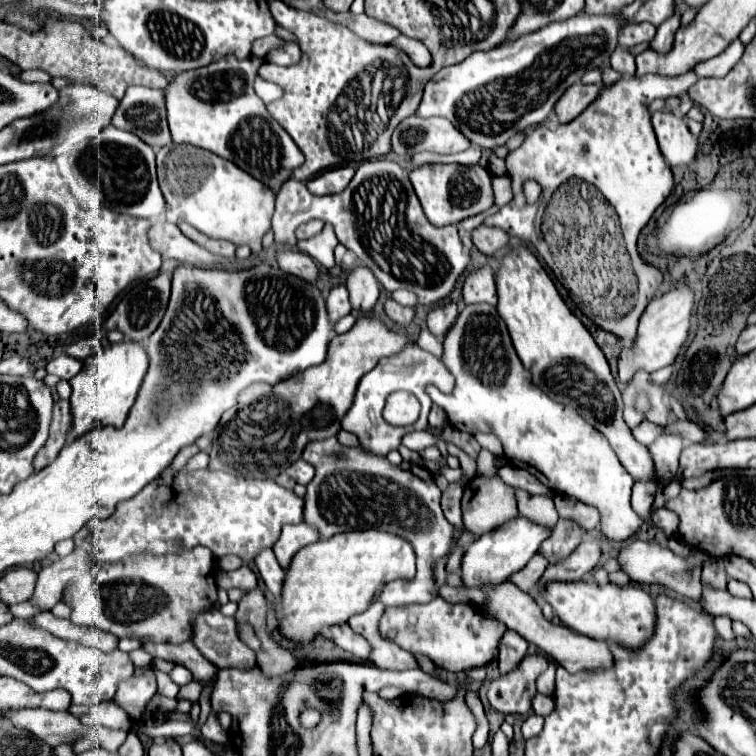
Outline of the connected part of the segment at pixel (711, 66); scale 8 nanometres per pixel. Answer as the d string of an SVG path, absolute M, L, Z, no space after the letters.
M735 39L725 51L723 55L717 55L717 57L711 57L709 61L699 61L695 67L693 67L693 73L697 77L723 77L729 73L729 69L739 61L739 57L743 55L743 45L739 39Z

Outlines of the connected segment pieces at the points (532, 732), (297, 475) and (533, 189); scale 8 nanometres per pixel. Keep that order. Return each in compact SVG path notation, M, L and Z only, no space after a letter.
M529 715L527 721L525 721L523 727L521 727L523 737L525 737L525 739L531 739L531 737L539 735L539 729L541 729L541 727L543 727L543 717L539 717L539 715Z
M297 459L289 469L287 469L287 475L289 477L293 477L297 483L301 483L301 485L307 485L311 479L313 479L313 465L309 465L307 461L303 461L303 459Z
M525 181L523 183L523 193L525 193L525 199L535 203L535 199L539 199L541 195L541 185L537 181Z

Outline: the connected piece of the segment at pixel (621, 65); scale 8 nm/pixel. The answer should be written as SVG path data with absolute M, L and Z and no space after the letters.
M617 47L611 55L611 67L621 75L631 75L635 73L635 59L627 49Z

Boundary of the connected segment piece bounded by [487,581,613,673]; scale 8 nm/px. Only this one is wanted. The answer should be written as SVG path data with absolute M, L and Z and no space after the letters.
M505 581L497 589L491 589L489 593L489 609L495 613L495 617L507 625L507 629L517 631L521 637L525 637L529 643L535 643L541 647L551 659L555 659L561 667L565 667L569 673L579 671L597 671L597 669L611 669L613 655L609 651L609 645L605 641L595 641L587 635L581 635L565 625L557 625L553 621L547 621L541 613L541 607L535 603L535 599L521 589L517 589L513 583Z

